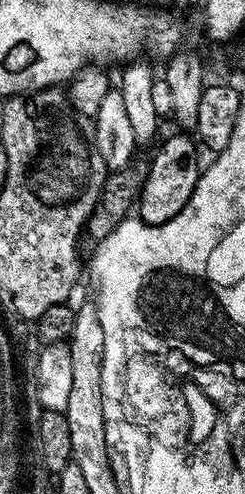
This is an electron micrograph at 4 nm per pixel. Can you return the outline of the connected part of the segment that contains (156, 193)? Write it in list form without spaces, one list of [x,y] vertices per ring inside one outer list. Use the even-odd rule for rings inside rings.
[[[183,132],[176,133],[172,138],[165,139],[163,143],[160,141],[159,151],[149,158],[147,179],[137,203],[137,217],[150,226],[160,226],[173,220],[173,216],[177,216],[181,208],[189,204],[189,196],[193,196],[197,188],[201,162],[199,166],[200,151],[197,149],[196,139]]]

